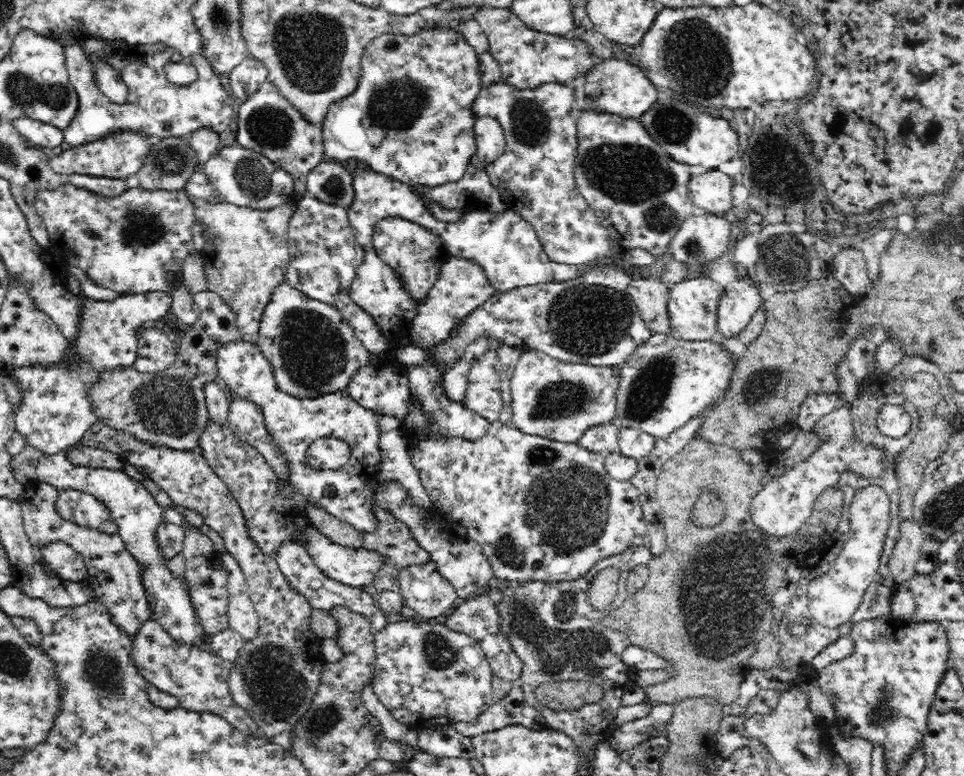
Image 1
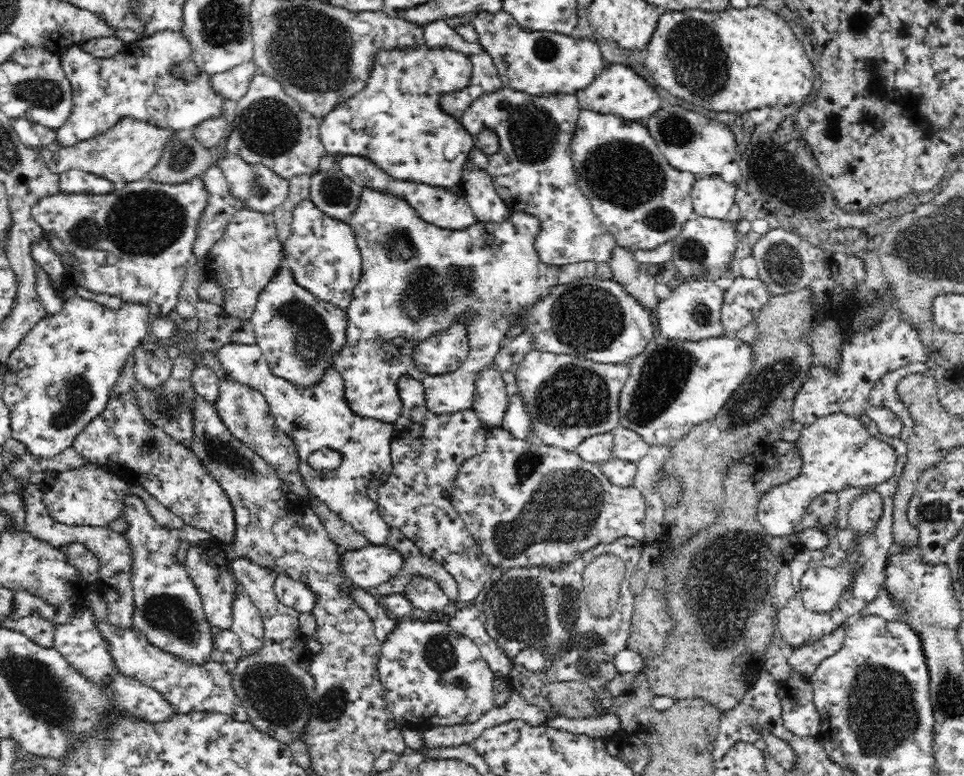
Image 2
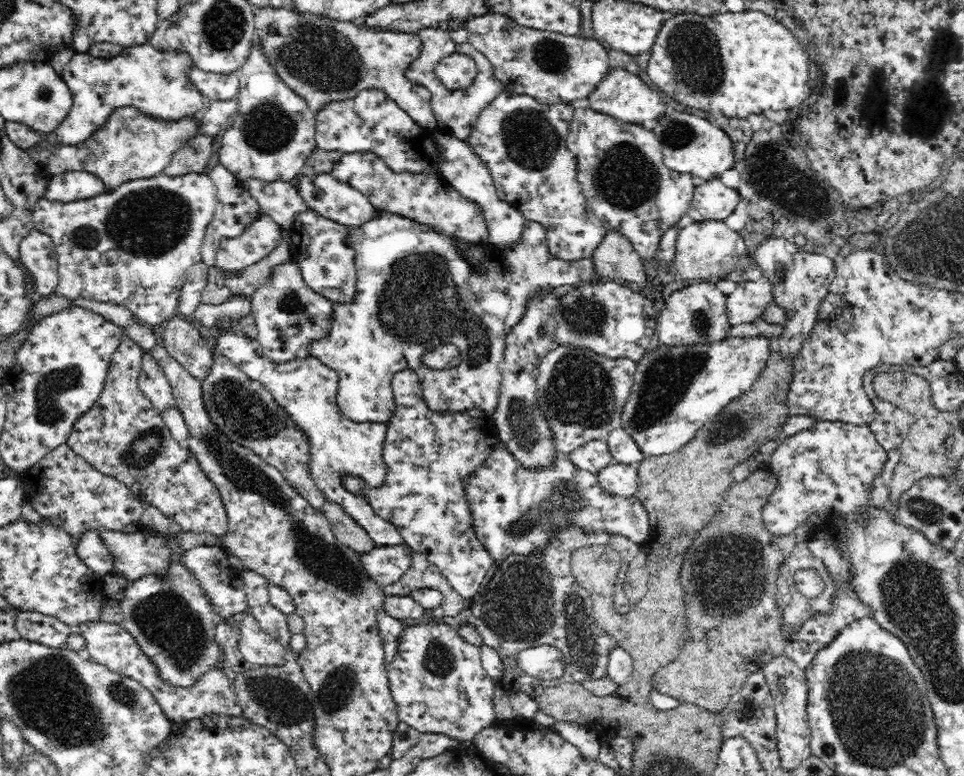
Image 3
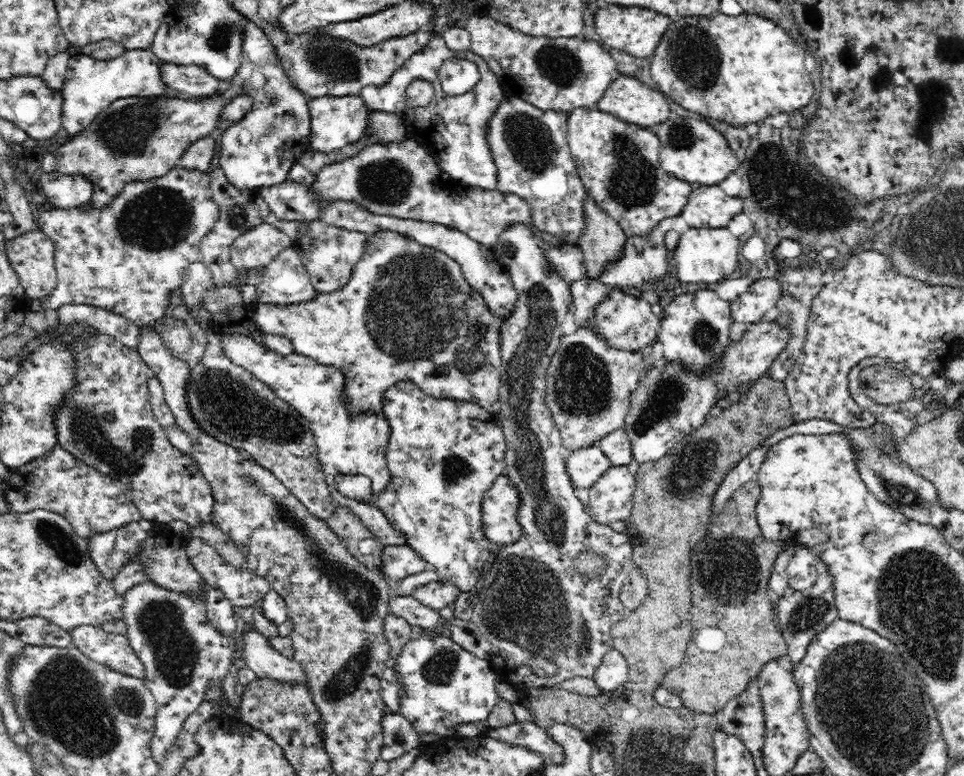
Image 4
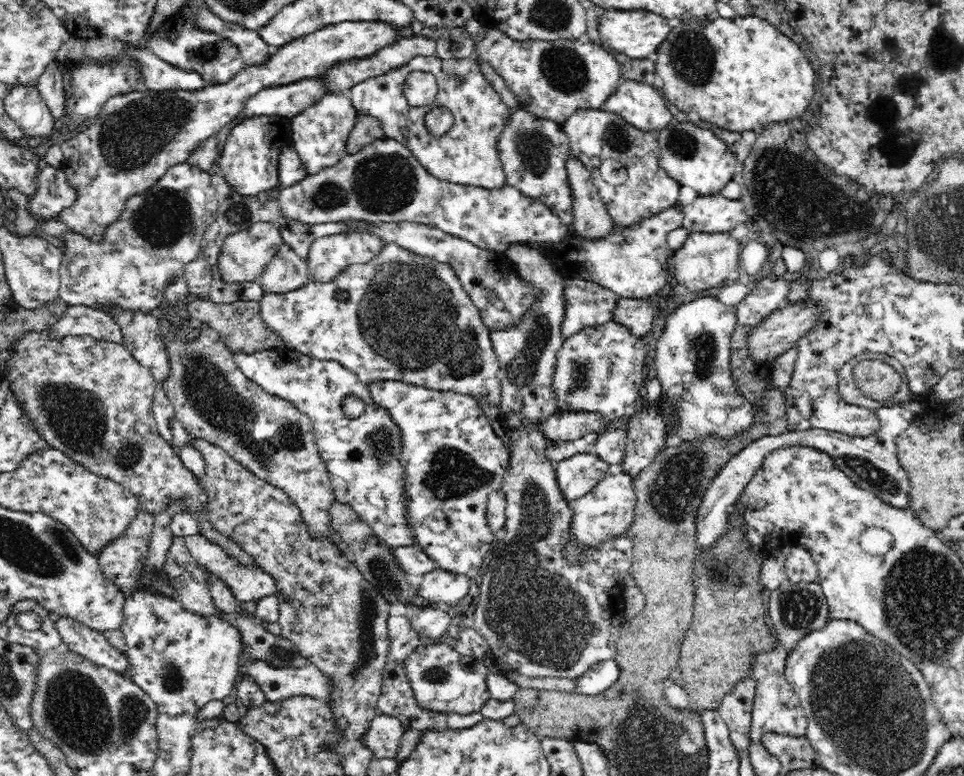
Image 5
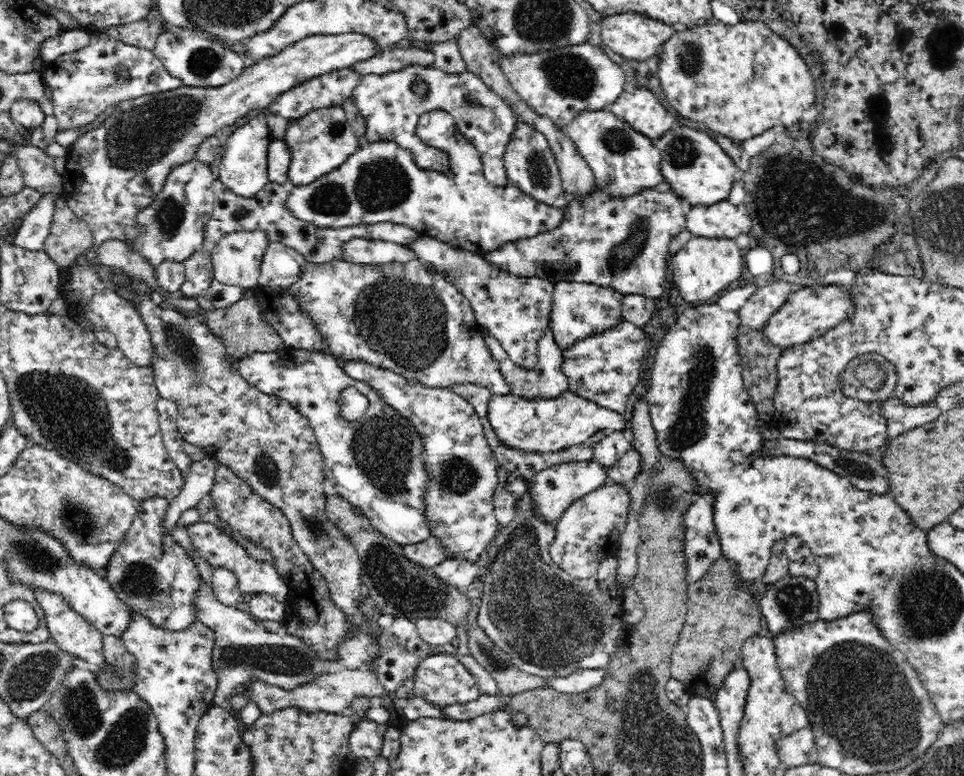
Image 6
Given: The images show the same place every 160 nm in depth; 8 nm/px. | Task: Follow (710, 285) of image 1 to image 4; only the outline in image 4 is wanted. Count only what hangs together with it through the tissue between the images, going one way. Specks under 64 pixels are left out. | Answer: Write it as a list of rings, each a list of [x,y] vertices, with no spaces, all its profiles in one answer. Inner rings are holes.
[[[695,290],[695,292],[678,294],[674,296],[671,302],[666,306],[657,334],[658,342],[664,349],[664,359],[672,361],[682,361],[690,369],[701,371],[712,361],[718,360],[724,350],[731,343],[729,333],[733,318],[731,316],[729,301],[722,299],[714,290]]]

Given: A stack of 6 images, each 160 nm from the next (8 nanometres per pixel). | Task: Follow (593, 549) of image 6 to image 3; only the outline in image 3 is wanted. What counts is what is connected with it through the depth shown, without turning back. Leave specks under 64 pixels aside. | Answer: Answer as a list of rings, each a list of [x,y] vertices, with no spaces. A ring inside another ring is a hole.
[[[612,463],[597,472],[602,489],[608,493],[632,496],[638,491],[638,475],[635,464]]]

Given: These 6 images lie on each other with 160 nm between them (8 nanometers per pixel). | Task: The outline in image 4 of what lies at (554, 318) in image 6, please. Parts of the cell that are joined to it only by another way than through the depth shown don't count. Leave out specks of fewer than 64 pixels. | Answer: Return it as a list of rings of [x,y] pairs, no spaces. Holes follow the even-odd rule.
[[[584,278],[578,282],[569,284],[572,296],[572,307],[574,312],[575,325],[577,327],[587,327],[594,314],[593,308],[598,301],[605,299],[612,289],[598,279]]]

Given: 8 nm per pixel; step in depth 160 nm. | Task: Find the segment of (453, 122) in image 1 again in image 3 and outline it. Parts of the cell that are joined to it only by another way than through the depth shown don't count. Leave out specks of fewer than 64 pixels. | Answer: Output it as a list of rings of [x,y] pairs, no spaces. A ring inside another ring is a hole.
[[[464,53],[442,57],[433,68],[433,75],[447,89],[464,89],[474,80],[475,62]],[[384,89],[362,90],[354,98],[334,102],[326,107],[316,113],[317,148],[330,152],[373,153],[394,172],[428,174],[439,172],[442,168],[444,155],[436,141],[436,135],[441,132],[435,127],[422,127],[416,123]]]

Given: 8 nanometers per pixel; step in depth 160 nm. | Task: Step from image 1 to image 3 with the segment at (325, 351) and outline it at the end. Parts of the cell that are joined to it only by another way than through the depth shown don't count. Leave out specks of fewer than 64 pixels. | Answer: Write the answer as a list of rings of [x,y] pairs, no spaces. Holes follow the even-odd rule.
[[[291,260],[272,269],[270,278],[255,290],[250,302],[250,316],[258,328],[257,342],[274,364],[308,359],[311,345],[325,340],[333,330],[334,303],[308,288],[298,265]]]

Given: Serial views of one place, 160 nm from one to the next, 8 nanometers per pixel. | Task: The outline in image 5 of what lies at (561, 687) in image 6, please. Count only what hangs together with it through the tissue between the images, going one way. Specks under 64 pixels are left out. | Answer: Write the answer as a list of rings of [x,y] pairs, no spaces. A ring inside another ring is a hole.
[[[615,657],[602,660],[576,679],[577,692],[594,696],[614,686],[619,678],[620,665]]]

